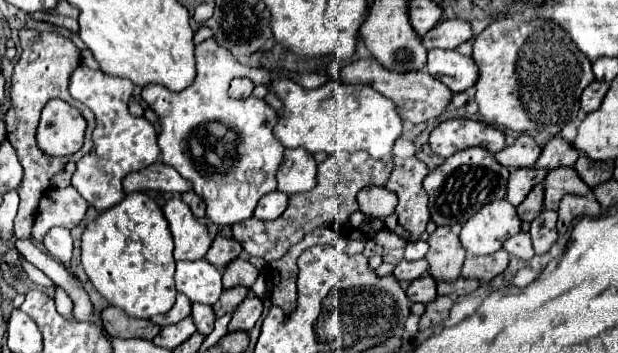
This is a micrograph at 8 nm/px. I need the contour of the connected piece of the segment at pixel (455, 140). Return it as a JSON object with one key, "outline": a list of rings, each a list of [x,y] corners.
{"outline":[[[465,118],[445,120],[439,126],[435,126],[429,136],[429,144],[433,152],[441,158],[449,158],[455,152],[471,146],[487,148],[493,154],[507,146],[505,134],[499,128],[493,128],[477,120],[465,120]]]}

